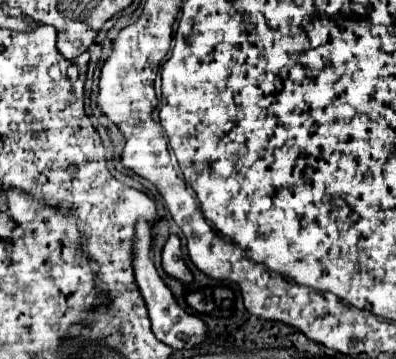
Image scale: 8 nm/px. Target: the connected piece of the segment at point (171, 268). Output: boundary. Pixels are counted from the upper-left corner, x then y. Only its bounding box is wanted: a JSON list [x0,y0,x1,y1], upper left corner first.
[162,234,192,282]

